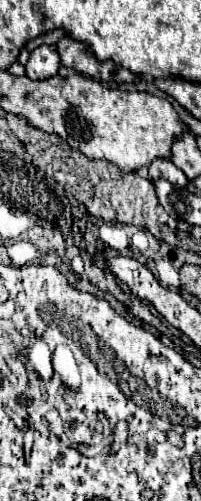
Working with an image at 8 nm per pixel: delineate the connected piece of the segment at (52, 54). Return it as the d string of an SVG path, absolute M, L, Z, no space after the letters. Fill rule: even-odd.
M42 44L30 52L30 60L26 64L26 76L32 80L44 80L58 74L60 56L54 44Z

